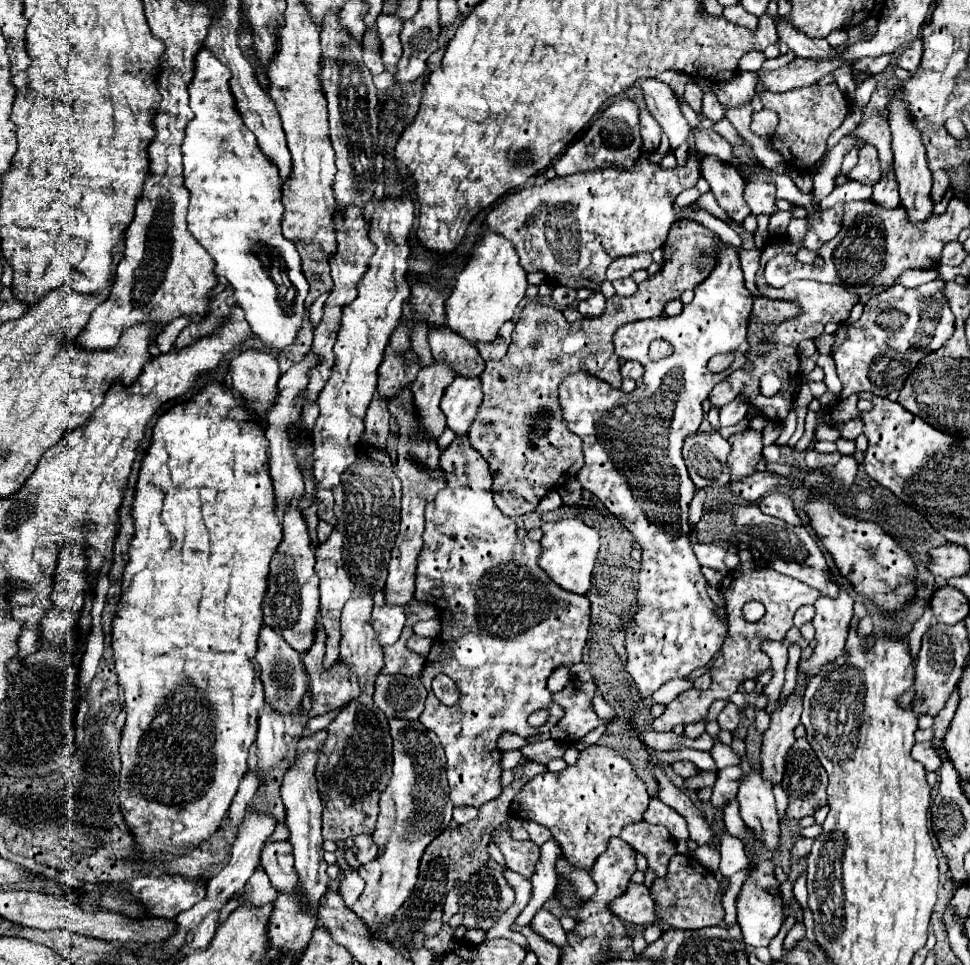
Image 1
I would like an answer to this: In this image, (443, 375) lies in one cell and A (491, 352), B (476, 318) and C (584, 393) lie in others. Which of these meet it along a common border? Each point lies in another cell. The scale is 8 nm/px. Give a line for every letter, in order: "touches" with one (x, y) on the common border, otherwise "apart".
A: apart
B: apart
C: apart

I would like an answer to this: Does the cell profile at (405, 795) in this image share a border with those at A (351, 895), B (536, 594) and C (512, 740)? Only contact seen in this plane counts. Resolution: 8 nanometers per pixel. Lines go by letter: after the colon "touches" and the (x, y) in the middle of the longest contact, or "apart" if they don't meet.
A: touches (363, 888)
B: touches (445, 759)
C: apart

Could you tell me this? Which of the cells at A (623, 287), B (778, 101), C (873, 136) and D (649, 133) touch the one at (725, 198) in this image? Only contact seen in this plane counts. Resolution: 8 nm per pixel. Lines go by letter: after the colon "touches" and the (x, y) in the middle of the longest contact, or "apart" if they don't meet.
A: apart
B: apart
C: apart
D: apart

